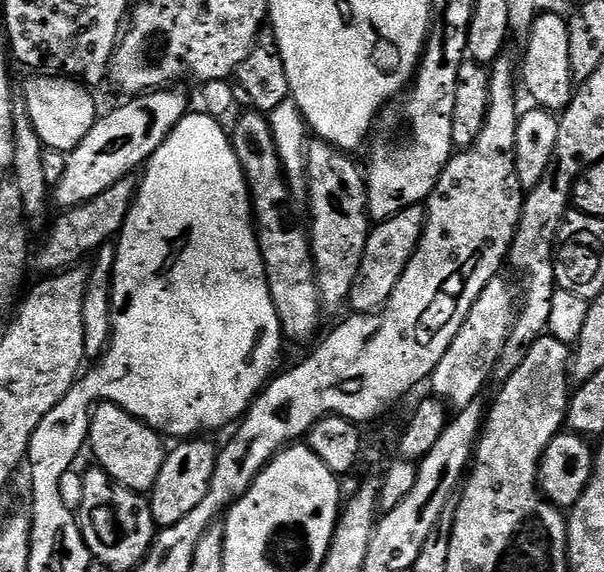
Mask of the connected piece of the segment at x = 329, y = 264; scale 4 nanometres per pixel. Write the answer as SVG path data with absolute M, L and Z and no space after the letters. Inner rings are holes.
M317 137L306 144L306 181L310 191L310 252L314 255L314 270L318 276L318 292L322 294L323 308L338 307L350 298L352 281L362 264L364 245L370 236L372 220L368 209L366 177L361 166L353 163L351 156L331 143Z

